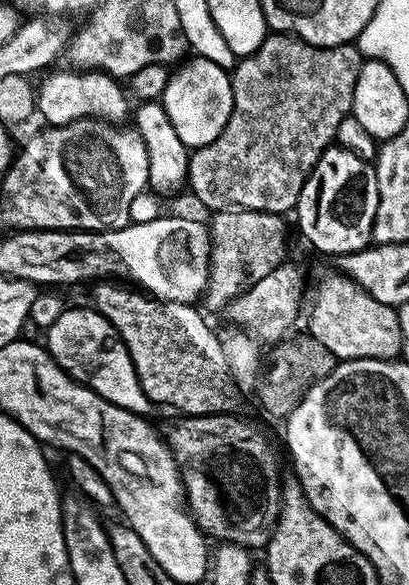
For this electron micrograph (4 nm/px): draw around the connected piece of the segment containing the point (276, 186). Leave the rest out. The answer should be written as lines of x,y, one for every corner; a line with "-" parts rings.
267,32
264,43
260,43
260,47
256,47
256,51
252,51
252,55
241,58
230,73
232,111
224,131
220,131
220,135
216,135
216,139
212,143
202,145
189,154
186,183
188,189
191,189
199,203
210,209
209,212
212,213
221,212
223,209
231,207
236,209
255,209
265,213
280,213
283,215
289,214
289,209
290,212
297,210
300,191
304,191
304,183
308,179
310,172
314,170
314,164
318,162
324,150
331,148
335,144
340,123
344,123
344,119
351,116
353,95
356,92
356,81
360,78
363,62
362,52
358,50
357,44
354,43
337,45
336,47
320,47
319,45
310,45
306,41
301,41
299,37
295,37
292,33

